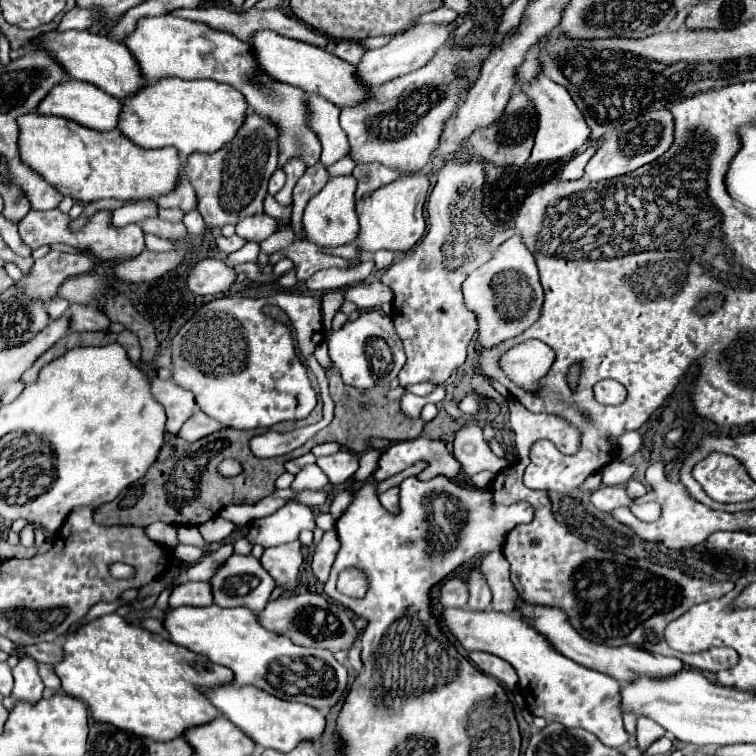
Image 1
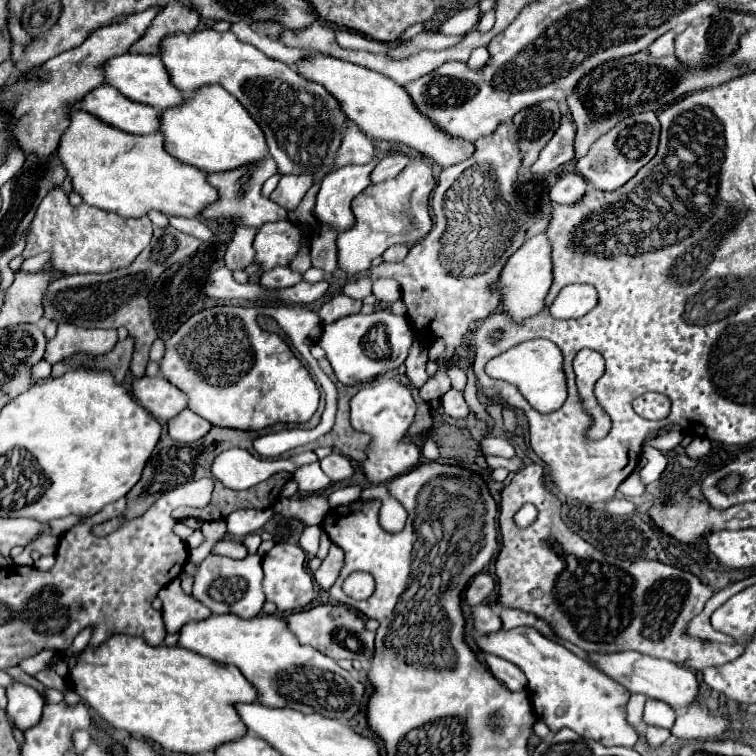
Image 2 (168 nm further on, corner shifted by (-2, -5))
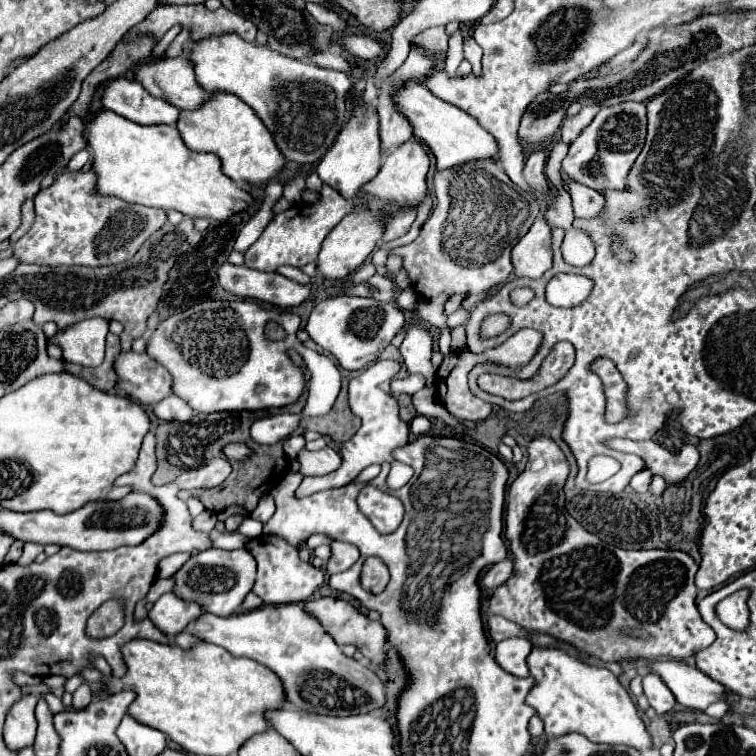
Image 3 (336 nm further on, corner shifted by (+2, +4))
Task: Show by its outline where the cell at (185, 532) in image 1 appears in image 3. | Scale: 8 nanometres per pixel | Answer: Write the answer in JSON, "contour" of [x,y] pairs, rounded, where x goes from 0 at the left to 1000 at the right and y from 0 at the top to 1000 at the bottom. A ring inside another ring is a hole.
{"contour":[[[280,725],[254,735],[228,765],[230,765],[230,786],[243,796],[259,796],[270,810],[286,815],[312,812],[333,780],[333,770],[339,762],[339,741],[328,728],[291,728]]]}

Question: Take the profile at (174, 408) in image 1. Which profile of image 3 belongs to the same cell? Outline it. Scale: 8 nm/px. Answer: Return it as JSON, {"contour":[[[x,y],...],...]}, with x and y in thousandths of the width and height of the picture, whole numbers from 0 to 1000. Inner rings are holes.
{"contour":[[[177,463],[159,466],[151,476],[151,492],[156,497],[153,516],[172,529],[180,529],[180,532],[188,532],[188,534],[206,534],[228,519],[228,503],[225,503],[228,497],[222,495],[222,489],[217,489],[217,484],[212,484],[193,466],[188,466],[188,468],[183,468]]]}

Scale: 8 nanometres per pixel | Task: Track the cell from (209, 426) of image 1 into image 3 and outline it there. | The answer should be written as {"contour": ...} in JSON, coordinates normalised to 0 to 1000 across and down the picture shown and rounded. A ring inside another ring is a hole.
{"contour":[[[228,521],[228,524],[220,524],[217,529],[212,529],[209,534],[204,534],[204,548],[220,558],[228,558],[228,556],[251,558],[257,550],[257,542],[241,526]]]}

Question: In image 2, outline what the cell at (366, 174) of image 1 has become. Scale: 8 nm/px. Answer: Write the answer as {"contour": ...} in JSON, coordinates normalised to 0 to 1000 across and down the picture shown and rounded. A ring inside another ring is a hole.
{"contour":[[[519,202],[503,210],[503,216],[495,221],[495,226],[489,229],[489,239],[492,245],[500,245],[511,237],[519,237],[521,231],[526,231],[537,218],[542,216],[542,210],[532,202]]]}

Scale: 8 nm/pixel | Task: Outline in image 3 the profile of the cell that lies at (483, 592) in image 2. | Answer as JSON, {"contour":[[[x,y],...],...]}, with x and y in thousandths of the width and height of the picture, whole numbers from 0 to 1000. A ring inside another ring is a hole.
{"contour":[[[669,738],[669,741],[653,746],[653,749],[643,757],[643,762],[638,765],[638,772],[640,772],[643,778],[648,778],[648,780],[656,780],[659,775],[664,775],[664,772],[675,765],[677,749],[680,749],[680,746],[677,746],[675,738]]]}

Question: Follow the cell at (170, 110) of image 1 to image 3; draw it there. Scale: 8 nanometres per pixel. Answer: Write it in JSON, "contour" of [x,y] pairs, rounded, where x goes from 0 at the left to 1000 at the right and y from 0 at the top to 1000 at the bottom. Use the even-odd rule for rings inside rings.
{"contour":[[[280,124],[280,130],[262,146],[241,146],[238,161],[233,167],[251,198],[286,204],[294,212],[294,228],[310,241],[352,241],[365,233],[378,217],[378,209],[368,198],[360,177],[341,156],[341,151],[307,124]]]}

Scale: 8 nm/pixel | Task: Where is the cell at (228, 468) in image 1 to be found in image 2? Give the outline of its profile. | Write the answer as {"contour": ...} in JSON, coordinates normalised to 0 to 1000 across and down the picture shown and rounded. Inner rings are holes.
{"contour":[[[307,594],[291,599],[280,612],[280,628],[302,647],[328,647],[354,634],[368,623],[389,626],[394,618],[421,610],[413,597],[394,599],[381,607],[347,607],[325,594]]]}

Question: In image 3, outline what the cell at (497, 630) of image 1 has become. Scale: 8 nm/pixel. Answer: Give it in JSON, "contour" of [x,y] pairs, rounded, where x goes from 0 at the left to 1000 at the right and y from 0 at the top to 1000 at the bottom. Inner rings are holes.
{"contour":[[[704,857],[698,884],[709,907],[696,929],[709,937],[725,974],[738,976],[765,968],[788,984],[825,984],[844,995],[862,989],[862,974],[841,931],[807,886],[778,881],[738,857]]]}

